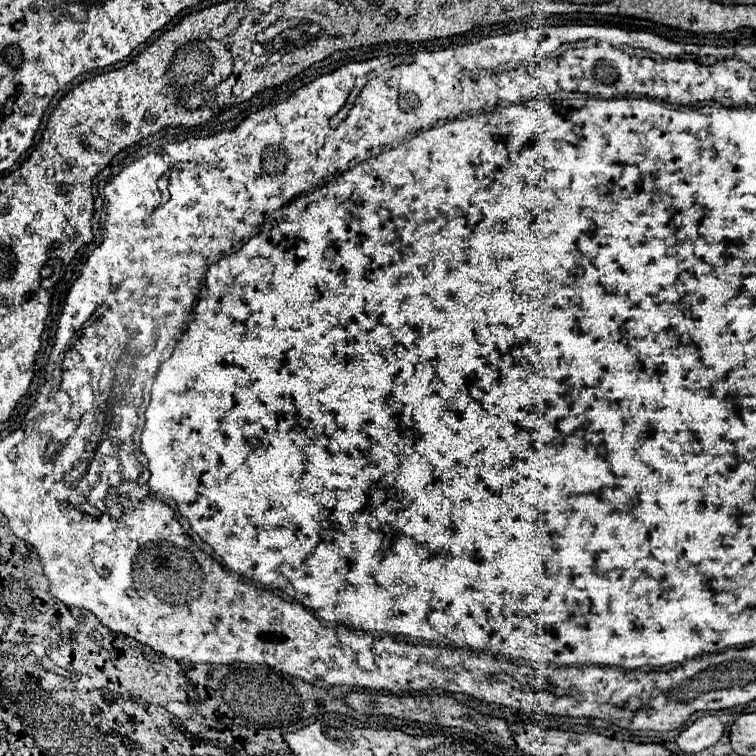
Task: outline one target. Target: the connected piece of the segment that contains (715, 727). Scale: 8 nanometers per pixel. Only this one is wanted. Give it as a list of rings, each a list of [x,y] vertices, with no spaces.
[[[704,715],[696,719],[692,725],[688,725],[676,739],[678,747],[686,753],[698,753],[702,749],[712,747],[724,733],[724,723],[716,715]]]

